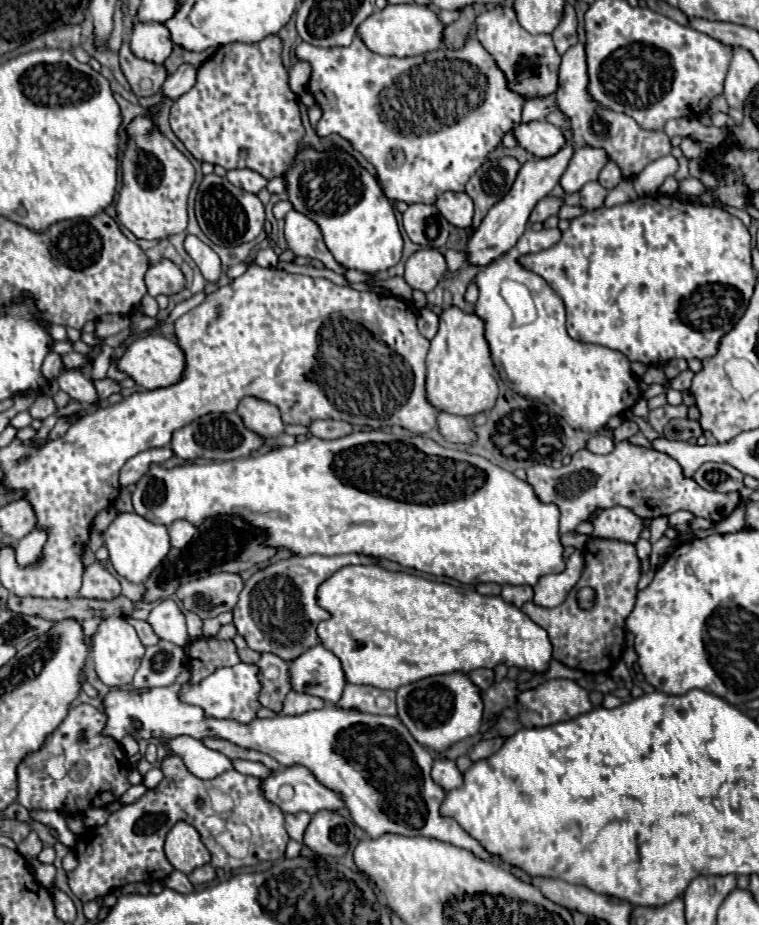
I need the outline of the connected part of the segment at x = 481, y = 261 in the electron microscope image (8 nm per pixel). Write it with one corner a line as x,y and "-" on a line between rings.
562,127
562,131
564,131
564,137
566,137
564,147
556,155
550,155
550,157
544,157
544,159
526,161
522,165
522,169
518,171
518,177
516,177
512,189
508,191
508,195
500,203
496,203
496,207
492,207
492,211
488,211
488,215
482,219
478,231
474,235
470,235
470,241
468,241
468,247
466,247
470,263
474,263
474,265
488,265
496,257
500,257
508,249
512,249
516,245
516,241
520,239
520,235
524,233
528,217
530,217
534,205
542,197
546,197
558,185
562,173
568,167
568,161
570,161
572,153
574,153
570,127

